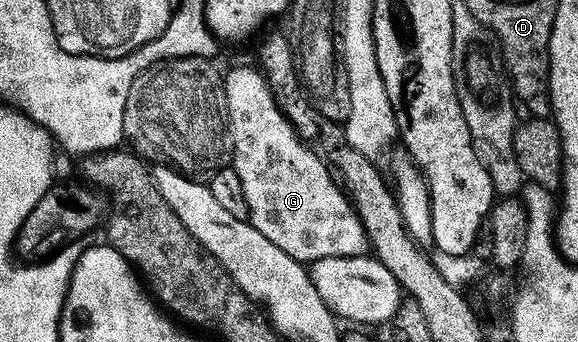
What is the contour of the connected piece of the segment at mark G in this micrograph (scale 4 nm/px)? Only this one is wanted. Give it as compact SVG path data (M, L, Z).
M255 65L252 66L236 66L229 74L223 75L228 125L232 132L230 169L238 172L238 180L242 180L242 192L248 205L247 221L258 228L258 232L262 232L270 244L278 244L282 252L305 264L317 262L326 256L353 258L359 254L368 254L368 235L364 233L360 217L356 215L341 183L334 177L323 157L297 134L291 120L281 112L267 78Z

